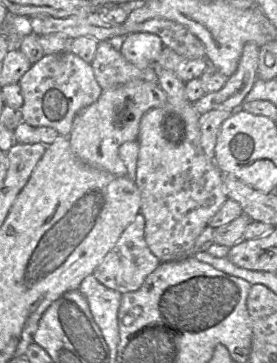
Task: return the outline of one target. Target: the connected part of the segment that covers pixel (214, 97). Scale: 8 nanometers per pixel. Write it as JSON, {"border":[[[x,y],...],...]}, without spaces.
{"border":[[[253,42],[244,45],[238,68],[225,85],[216,92],[206,93],[194,103],[199,114],[211,110],[234,111],[241,109],[246,95],[257,77],[259,47]]]}

